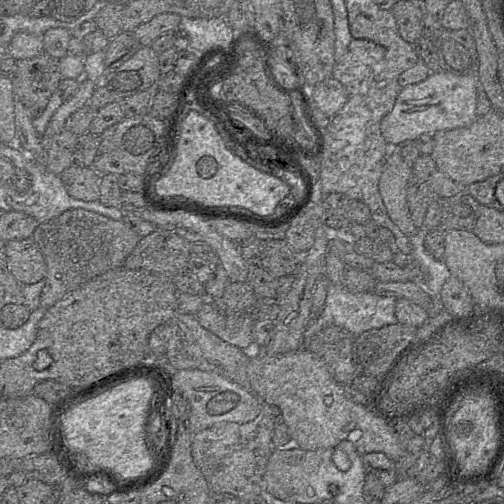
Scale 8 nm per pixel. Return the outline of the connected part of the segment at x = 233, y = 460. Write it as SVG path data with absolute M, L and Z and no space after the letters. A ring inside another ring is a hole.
M261 401L261 413L247 423L223 423L196 433L192 437L192 457L208 483L210 493L230 494L237 499L263 493L263 475L273 452L275 422L271 405Z

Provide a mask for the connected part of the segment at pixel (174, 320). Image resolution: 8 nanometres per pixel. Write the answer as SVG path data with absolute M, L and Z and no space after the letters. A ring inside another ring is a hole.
M176 313L170 320L156 327L149 336L151 354L165 354L170 370L199 369L223 375L242 387L249 388L247 366L250 351L230 345L205 329L194 314Z

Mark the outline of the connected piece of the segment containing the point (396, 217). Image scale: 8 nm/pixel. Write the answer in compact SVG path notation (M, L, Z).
M390 148L378 181L378 190L388 216L406 236L418 230L411 219L406 199L407 183L411 175L412 165L398 151Z

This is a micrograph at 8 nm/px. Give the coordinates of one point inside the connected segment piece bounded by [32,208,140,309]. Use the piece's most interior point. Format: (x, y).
(78, 245)

